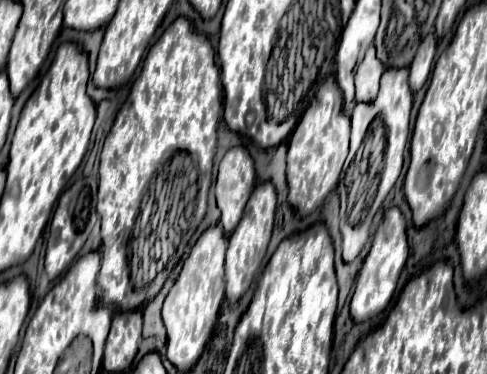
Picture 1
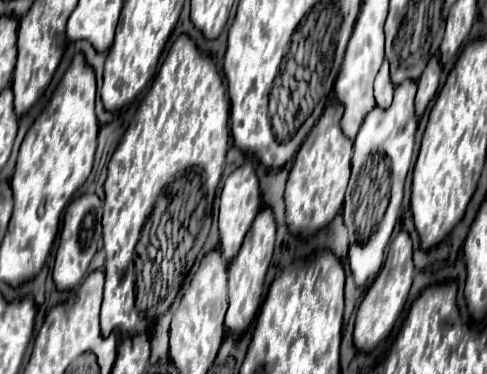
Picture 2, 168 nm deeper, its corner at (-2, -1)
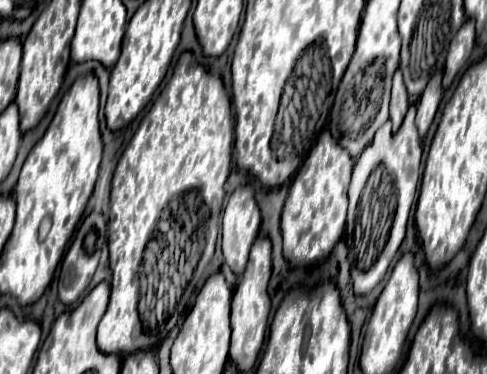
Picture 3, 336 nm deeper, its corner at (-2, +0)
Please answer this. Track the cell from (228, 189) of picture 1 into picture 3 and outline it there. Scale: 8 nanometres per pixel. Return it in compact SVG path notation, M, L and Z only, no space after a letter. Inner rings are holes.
M250 186L234 190L222 216L222 252L236 276L246 268L250 248L260 232L260 210Z

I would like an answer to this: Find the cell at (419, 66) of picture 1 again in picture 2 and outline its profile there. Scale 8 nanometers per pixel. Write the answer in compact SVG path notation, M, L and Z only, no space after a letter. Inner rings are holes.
M432 55L424 73L418 79L418 93L416 93L416 115L420 117L426 109L426 105L432 101L432 97L436 95L438 89L438 81L440 81L440 63L438 57Z

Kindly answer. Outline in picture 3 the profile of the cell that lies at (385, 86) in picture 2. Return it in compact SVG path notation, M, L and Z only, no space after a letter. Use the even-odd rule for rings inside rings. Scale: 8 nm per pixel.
M398 70L398 74L394 74L394 84L392 84L392 98L390 98L390 120L394 124L394 132L398 132L406 112L410 106L410 98L402 80L402 72Z

